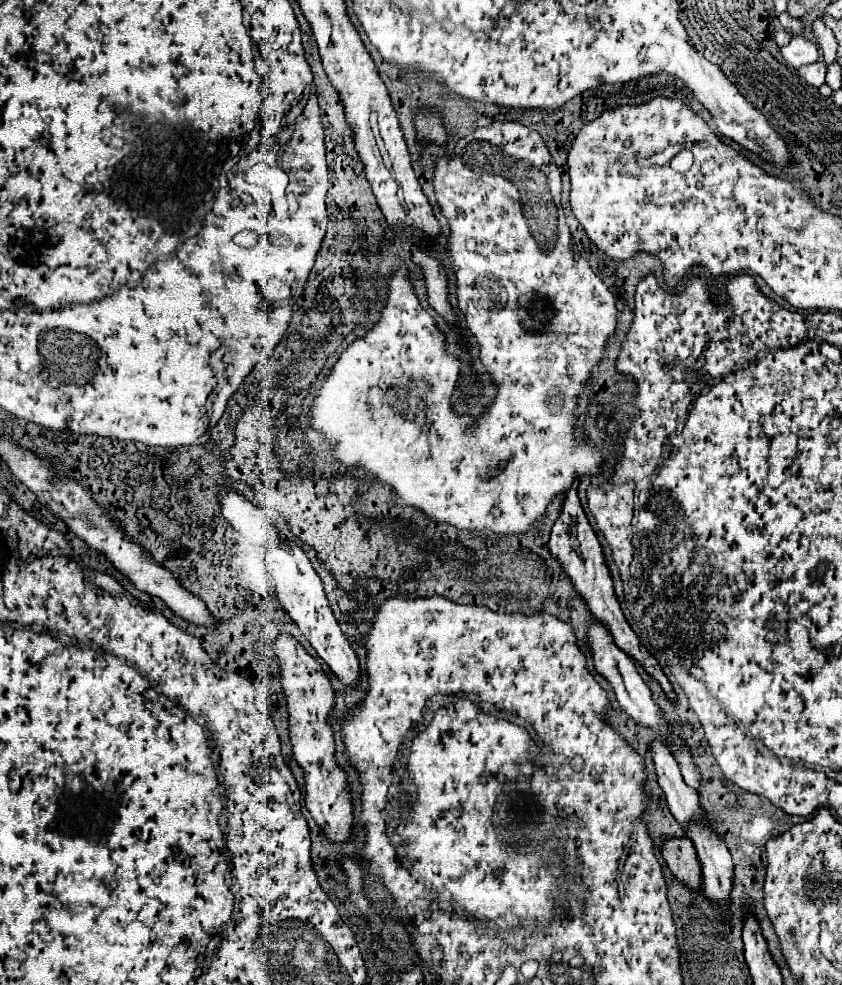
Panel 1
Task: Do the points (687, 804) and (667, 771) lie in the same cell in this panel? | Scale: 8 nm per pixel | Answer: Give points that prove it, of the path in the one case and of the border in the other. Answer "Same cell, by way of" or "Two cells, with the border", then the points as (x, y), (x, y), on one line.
Same cell, by way of (679, 788)

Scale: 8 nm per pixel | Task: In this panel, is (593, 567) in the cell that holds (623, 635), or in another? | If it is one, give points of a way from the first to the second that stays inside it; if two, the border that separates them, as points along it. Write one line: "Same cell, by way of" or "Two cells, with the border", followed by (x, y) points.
Same cell, by way of (603, 616), (591, 593)

